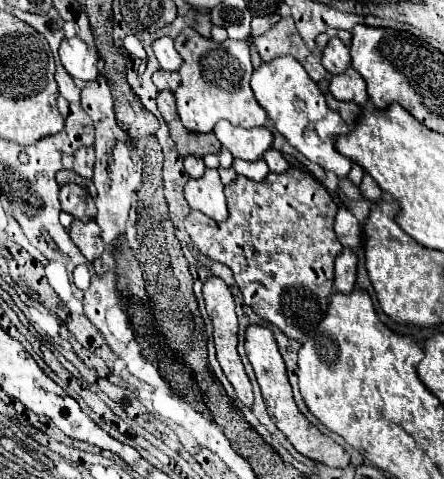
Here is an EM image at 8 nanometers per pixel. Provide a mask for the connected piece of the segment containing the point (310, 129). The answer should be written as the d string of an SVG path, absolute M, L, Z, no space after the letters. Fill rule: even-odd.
M283 55L269 63L263 63L259 69L253 71L251 89L255 93L257 103L265 109L273 127L309 161L321 165L327 173L335 173L337 177L347 177L351 169L351 161L339 155L333 149L333 139L341 133L347 133L347 123L339 117L337 111L329 109L325 103L323 93L319 91L317 83L307 75L303 65L293 59L291 55Z

